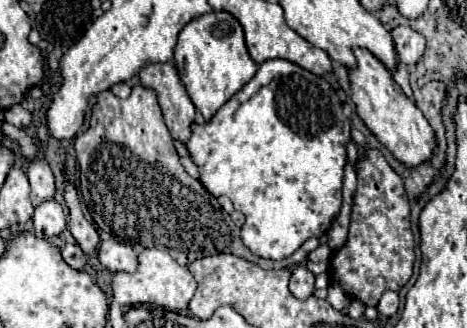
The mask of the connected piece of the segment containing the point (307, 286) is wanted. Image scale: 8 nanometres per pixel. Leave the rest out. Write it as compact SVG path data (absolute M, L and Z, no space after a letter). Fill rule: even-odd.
M303 265L295 267L293 275L291 275L291 281L289 281L289 289L297 299L311 297L313 291L315 291L315 275Z

